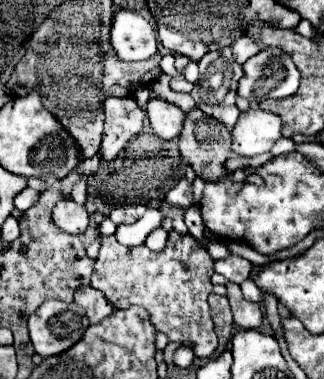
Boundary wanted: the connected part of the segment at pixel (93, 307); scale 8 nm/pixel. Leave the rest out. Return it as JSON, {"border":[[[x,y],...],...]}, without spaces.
{"border":[[[92,286],[78,288],[76,296],[74,296],[74,302],[80,304],[86,310],[86,316],[88,316],[90,324],[98,324],[114,312],[114,306],[108,304],[106,296],[100,290],[92,288]]]}

